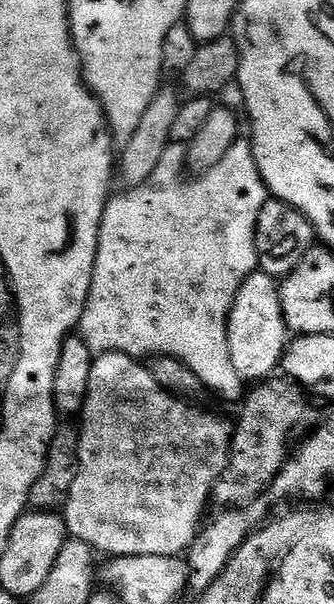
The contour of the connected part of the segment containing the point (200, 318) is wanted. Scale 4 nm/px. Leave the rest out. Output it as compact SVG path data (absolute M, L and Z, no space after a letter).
M239 138L227 150L227 154L215 166L211 166L205 173L198 175L193 180L181 180L181 168L183 172L183 156L170 150L163 158L159 158L159 166L151 178L134 188L125 188L121 193L110 195L105 202L103 218L99 226L99 238L97 239L97 253L95 254L95 266L91 278L91 290L85 303L85 309L81 315L79 335L87 342L87 346L94 354L103 352L118 352L134 358L152 358L154 356L170 356L195 370L195 374L201 380L206 389L218 392L225 400L240 401L243 396L243 381L235 370L229 353L227 342L227 326L229 325L229 311L233 305L235 294L239 286L251 273L258 271L257 251L255 250L255 226L259 218L259 210L263 210L267 199L267 189L263 178L259 174L259 166L253 157L253 145L248 139Z

